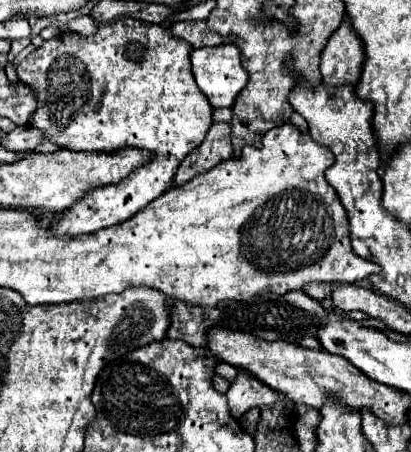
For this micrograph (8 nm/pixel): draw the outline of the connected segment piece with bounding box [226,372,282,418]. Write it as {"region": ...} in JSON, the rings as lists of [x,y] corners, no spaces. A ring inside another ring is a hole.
{"region":[[[238,372],[238,376],[234,378],[234,382],[226,392],[226,398],[232,416],[240,418],[250,408],[260,408],[260,406],[270,406],[274,402],[280,402],[282,396],[280,392],[270,390],[266,384],[252,378],[248,372]]]}

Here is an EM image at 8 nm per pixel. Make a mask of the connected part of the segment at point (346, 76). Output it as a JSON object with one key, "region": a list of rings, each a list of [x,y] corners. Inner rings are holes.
{"region":[[[344,16],[340,28],[330,36],[326,48],[322,50],[322,80],[332,86],[358,84],[364,60],[364,44],[354,32],[348,16]]]}

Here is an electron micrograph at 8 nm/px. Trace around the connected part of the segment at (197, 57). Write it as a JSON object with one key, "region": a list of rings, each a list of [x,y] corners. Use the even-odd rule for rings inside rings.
{"region":[[[224,44],[224,46],[212,46],[212,48],[198,48],[192,50],[190,54],[192,60],[192,72],[196,78],[198,88],[206,94],[210,104],[214,108],[228,108],[234,104],[236,96],[248,82],[248,72],[242,66],[240,60],[240,48],[234,44]]]}

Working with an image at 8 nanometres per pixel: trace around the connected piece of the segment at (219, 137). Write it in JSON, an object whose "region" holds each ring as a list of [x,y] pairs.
{"region":[[[214,122],[204,138],[204,142],[192,150],[180,164],[180,172],[176,176],[178,184],[190,180],[190,174],[198,174],[198,168],[214,168],[216,164],[232,158],[232,142],[230,142],[230,124]]]}

